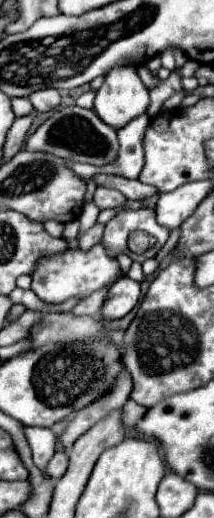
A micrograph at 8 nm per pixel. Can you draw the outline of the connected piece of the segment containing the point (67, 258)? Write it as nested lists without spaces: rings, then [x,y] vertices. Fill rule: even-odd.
[[[103,243],[93,245],[89,251],[83,249],[65,249],[63,253],[57,253],[55,257],[41,257],[37,261],[31,291],[47,303],[63,303],[69,297],[87,297],[93,291],[113,283],[119,275],[119,263],[113,257],[107,257],[107,249],[103,249]]]

